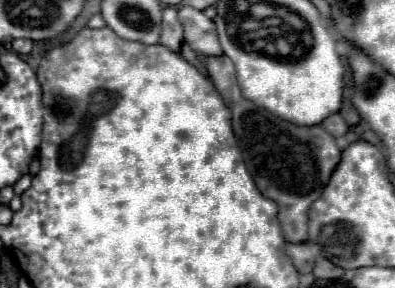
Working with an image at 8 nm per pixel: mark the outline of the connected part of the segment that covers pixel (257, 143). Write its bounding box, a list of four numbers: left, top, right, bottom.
[205,57,341,243]

